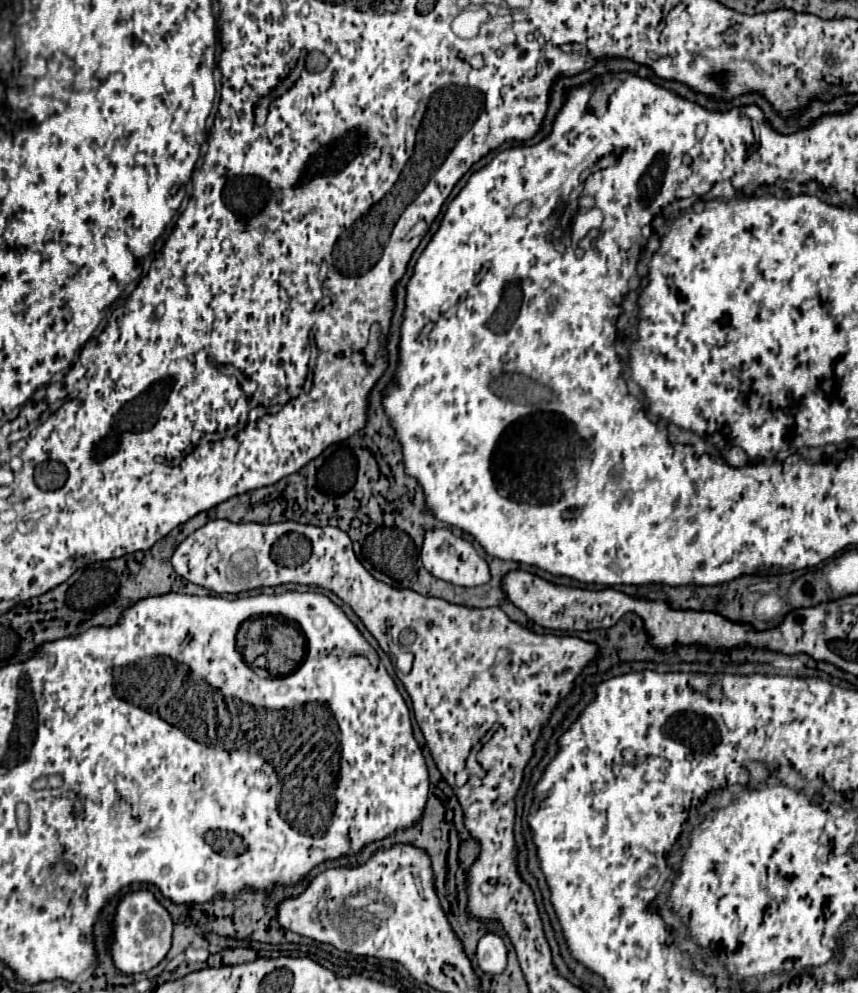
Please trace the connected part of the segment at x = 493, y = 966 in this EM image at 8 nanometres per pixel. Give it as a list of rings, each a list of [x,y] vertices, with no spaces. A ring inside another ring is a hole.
[[[486,930],[484,936],[478,942],[478,966],[486,974],[500,974],[506,968],[506,946],[504,940],[494,934],[492,930]]]

